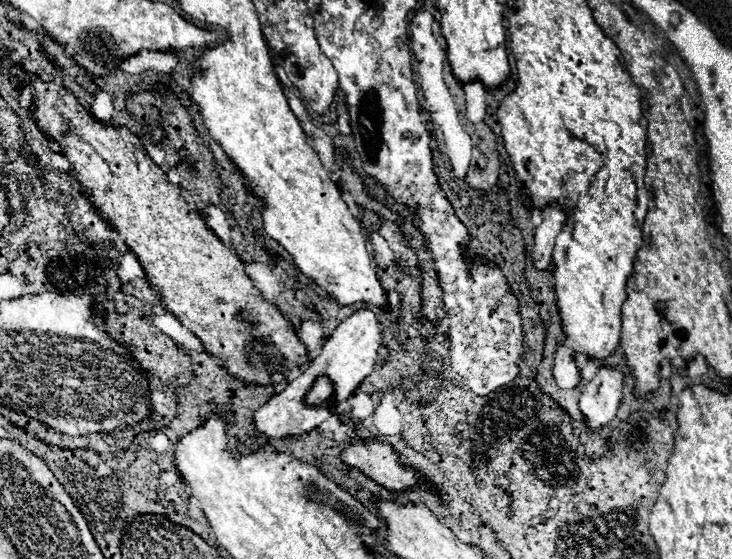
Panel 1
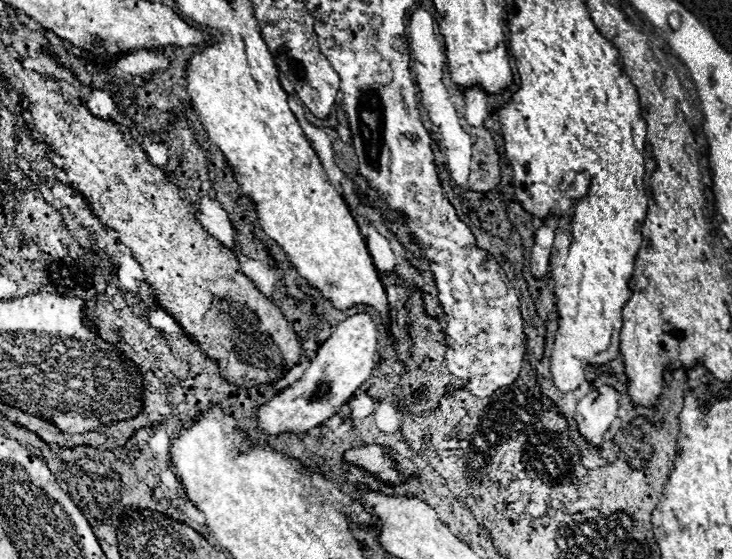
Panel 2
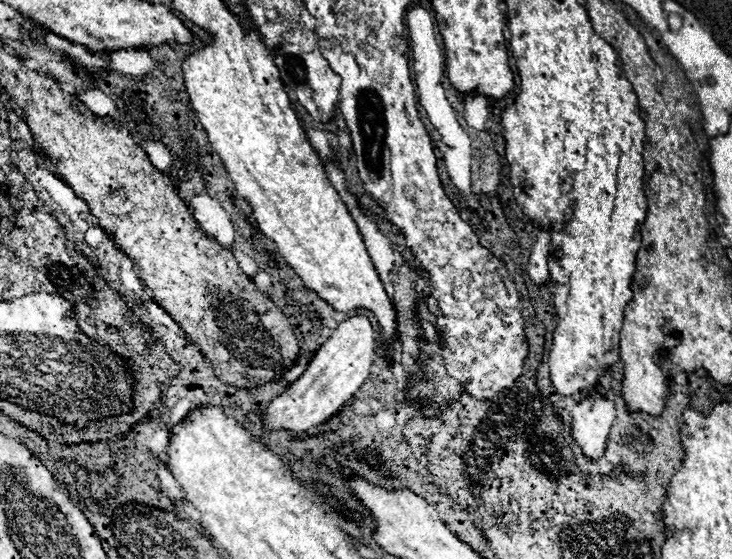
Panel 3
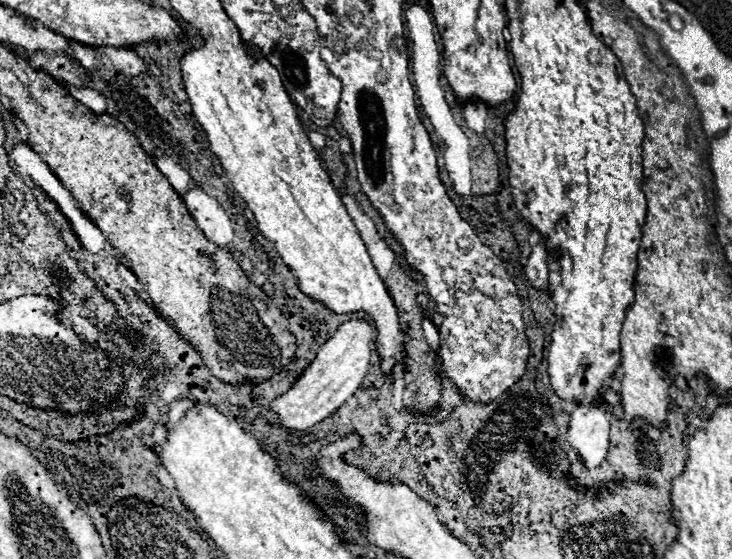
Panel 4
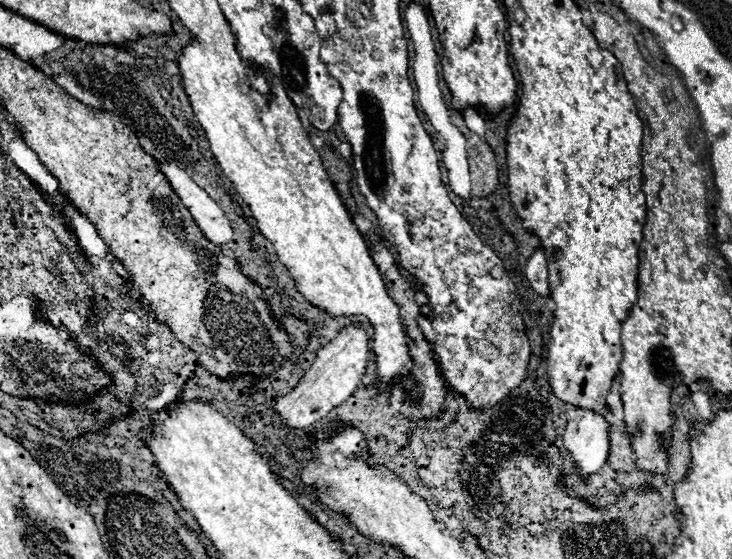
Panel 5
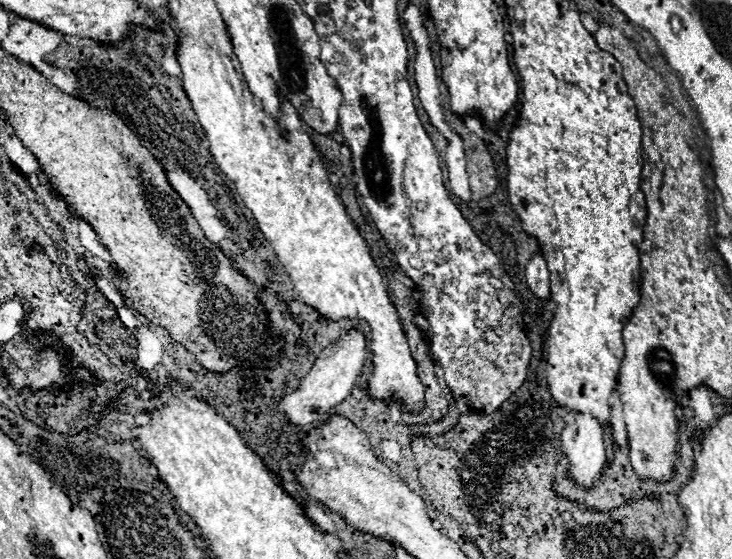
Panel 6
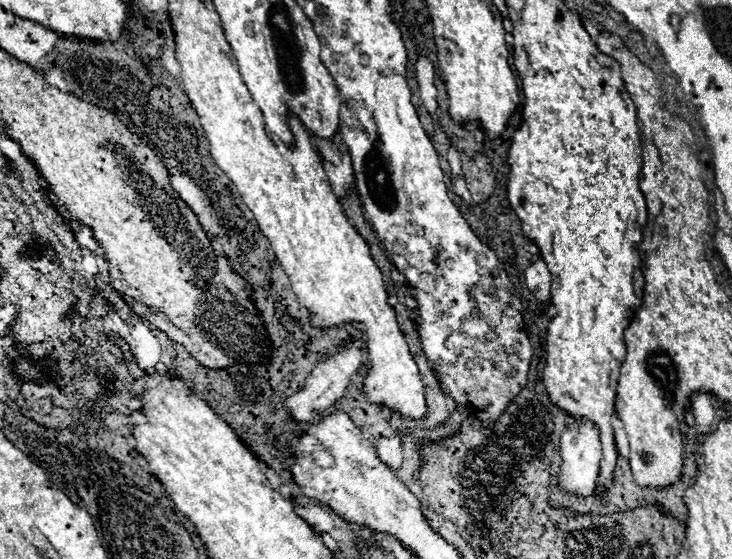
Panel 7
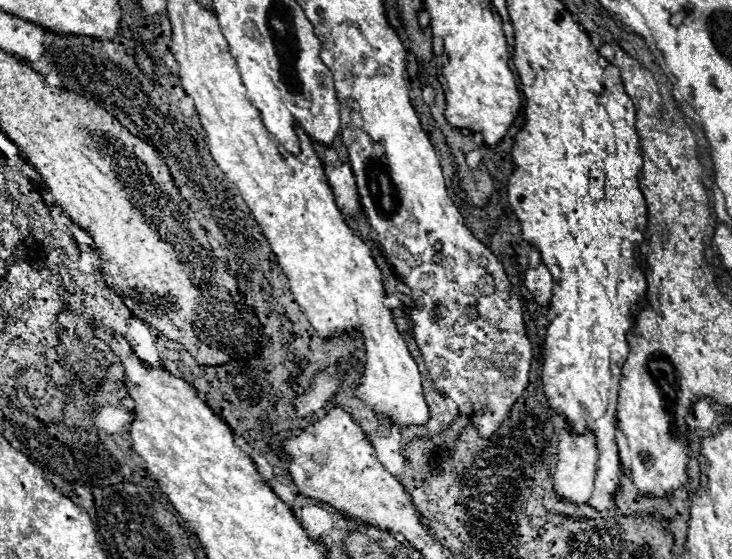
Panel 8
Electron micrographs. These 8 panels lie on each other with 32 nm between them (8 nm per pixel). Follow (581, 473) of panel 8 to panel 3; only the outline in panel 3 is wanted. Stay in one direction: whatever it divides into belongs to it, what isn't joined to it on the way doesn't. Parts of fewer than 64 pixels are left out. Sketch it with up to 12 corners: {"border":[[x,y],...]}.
{"border":[[606,392],[576,406],[570,436],[584,456],[604,456],[616,408]]}

